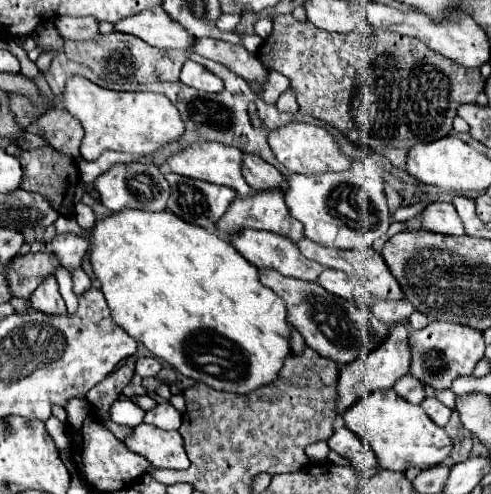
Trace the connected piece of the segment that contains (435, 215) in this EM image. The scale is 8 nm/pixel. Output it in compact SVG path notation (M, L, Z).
M429 203L421 213L423 229L443 235L465 235L463 223L451 203Z

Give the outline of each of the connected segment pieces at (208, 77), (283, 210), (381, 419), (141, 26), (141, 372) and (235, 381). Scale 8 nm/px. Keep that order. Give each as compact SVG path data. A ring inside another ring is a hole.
M187 61L181 69L181 81L187 83L189 87L195 87L199 91L209 91L209 93L219 93L223 91L223 81L207 71L203 65L195 61Z
M265 189L265 191L255 191L249 197L235 197L233 203L229 205L227 213L221 217L221 221L217 221L217 229L221 231L223 237L229 237L231 233L235 233L235 229L267 229L267 231L275 231L275 233L283 233L285 237L293 237L293 241L297 241L299 237L303 237L303 229L299 225L299 221L295 221L289 213L287 213L287 205L283 201L283 189Z
M393 389L375 391L369 393L367 397L361 397L341 417L347 429L351 429L369 443L369 447L377 455L379 465L385 469L393 471L407 471L409 467L429 469L439 465L451 453L449 435L433 421L429 421L421 405L405 401Z
M155 5L153 9L143 9L135 15L129 15L121 21L117 21L115 31L123 31L129 35L135 35L143 39L145 43L159 47L159 49L189 49L191 41L195 39L189 35L181 25L175 25L171 17L161 9L161 5Z
M143 357L143 359L137 359L135 363L135 373L139 377L155 377L159 369L161 369L161 363L155 357Z
M121 209L119 213L97 219L91 229L83 229L75 215L61 215L55 227L57 234L77 233L89 243L89 261L101 281L113 321L155 357L167 361L185 377L221 391L243 395L275 381L283 367L283 357L289 353L285 305L269 287L259 283L257 269L229 241L199 225L189 225L171 211Z

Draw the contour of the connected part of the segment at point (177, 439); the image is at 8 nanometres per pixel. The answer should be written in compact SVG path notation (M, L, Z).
M141 423L125 437L125 445L135 453L145 455L155 469L187 469L191 465L179 431L165 431Z

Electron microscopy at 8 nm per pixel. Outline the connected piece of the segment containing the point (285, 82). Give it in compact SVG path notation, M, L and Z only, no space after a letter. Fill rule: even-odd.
M270 71L265 89L261 93L261 99L267 103L277 103L279 95L284 93L289 88L289 80L276 71Z

